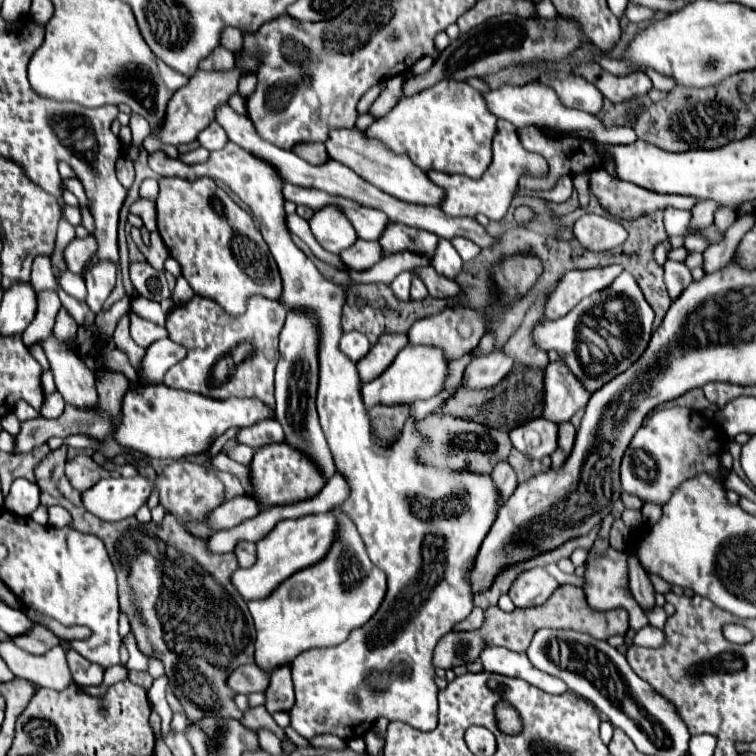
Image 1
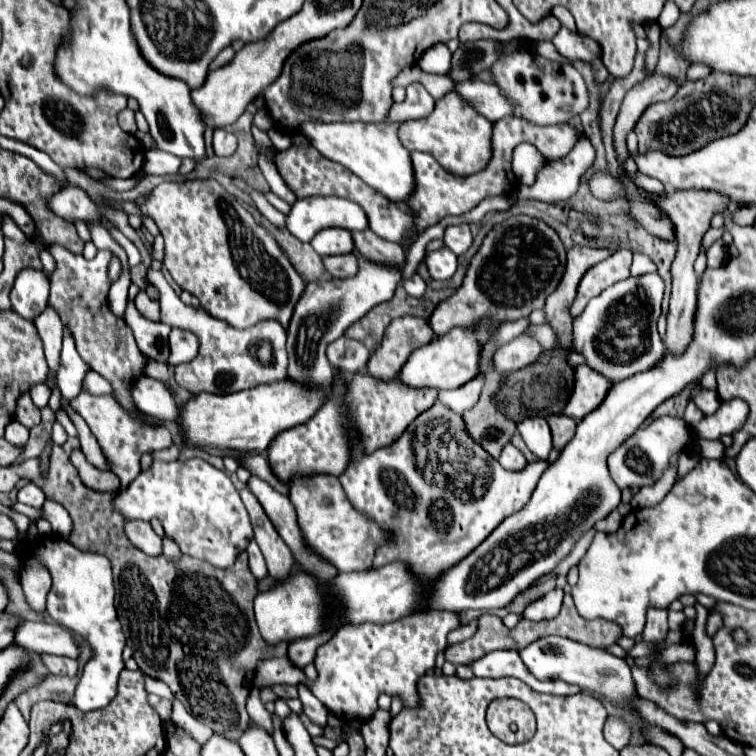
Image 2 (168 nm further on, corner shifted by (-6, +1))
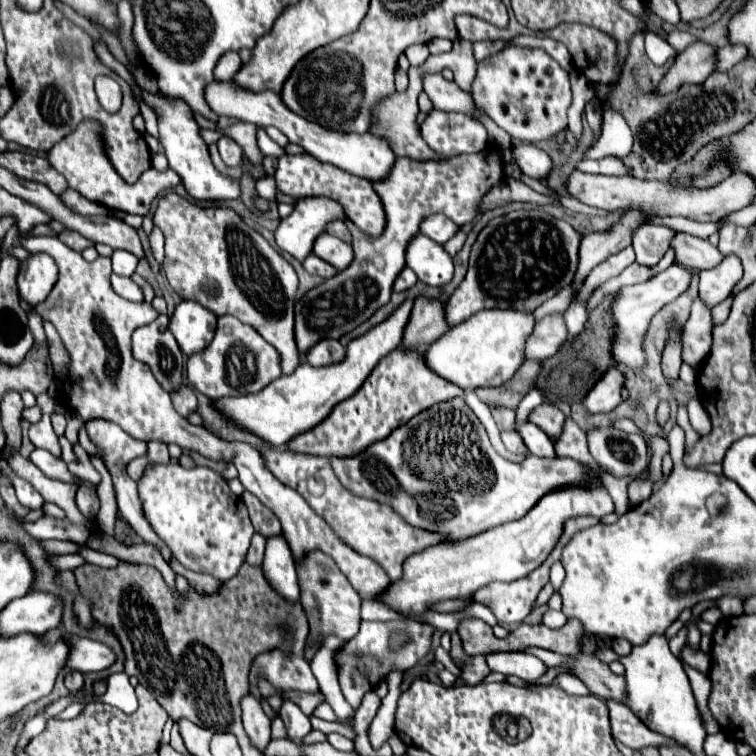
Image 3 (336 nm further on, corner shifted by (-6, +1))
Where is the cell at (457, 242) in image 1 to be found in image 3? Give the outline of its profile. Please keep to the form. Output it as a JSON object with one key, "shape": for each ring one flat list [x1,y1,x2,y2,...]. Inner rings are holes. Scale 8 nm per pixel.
{"shape":[[436,214,436,216,430,216,428,220,422,222,420,226,420,232,426,234,428,238,432,238,434,242,438,244,444,244,446,240,450,240,460,228,450,220,450,218,444,218,442,214]]}

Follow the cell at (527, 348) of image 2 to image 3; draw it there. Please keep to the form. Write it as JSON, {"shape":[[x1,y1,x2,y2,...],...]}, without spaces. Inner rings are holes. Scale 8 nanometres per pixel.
{"shape":[[562,314,546,316,536,322,534,332,526,340,526,360,544,360,556,354,560,344,568,338,568,330,564,326]]}

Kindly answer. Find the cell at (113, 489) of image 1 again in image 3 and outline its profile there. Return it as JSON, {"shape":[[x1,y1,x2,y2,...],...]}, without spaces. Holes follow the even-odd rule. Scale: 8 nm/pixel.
{"shape":[[174,462,150,464,146,466,142,478,138,480,138,494,146,520,150,522,154,532,164,540,164,544,170,548,172,556,176,556,184,568,210,574,220,582,232,578,238,572,238,568,246,560,246,552,250,548,254,528,248,516,248,508,244,506,244,502,240,502,238,496,232,494,228,482,218,472,206,466,194,466,186,470]]}

